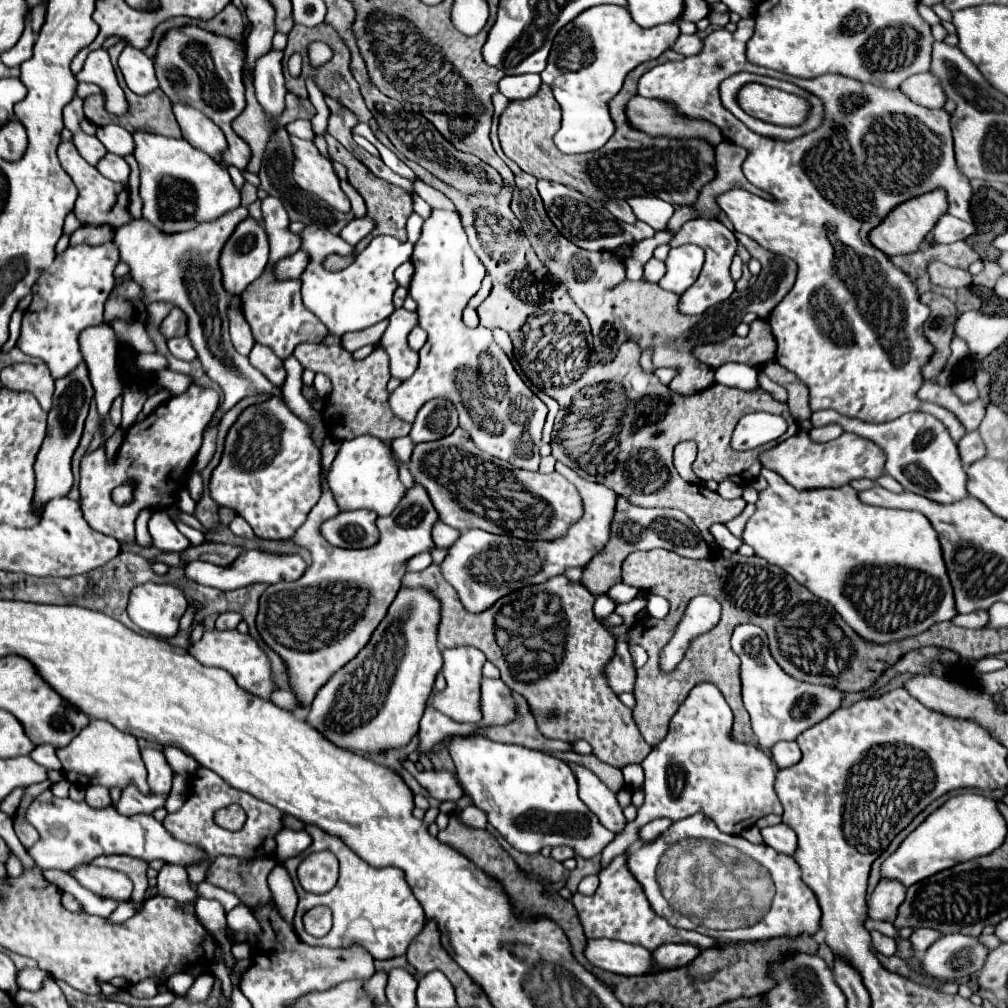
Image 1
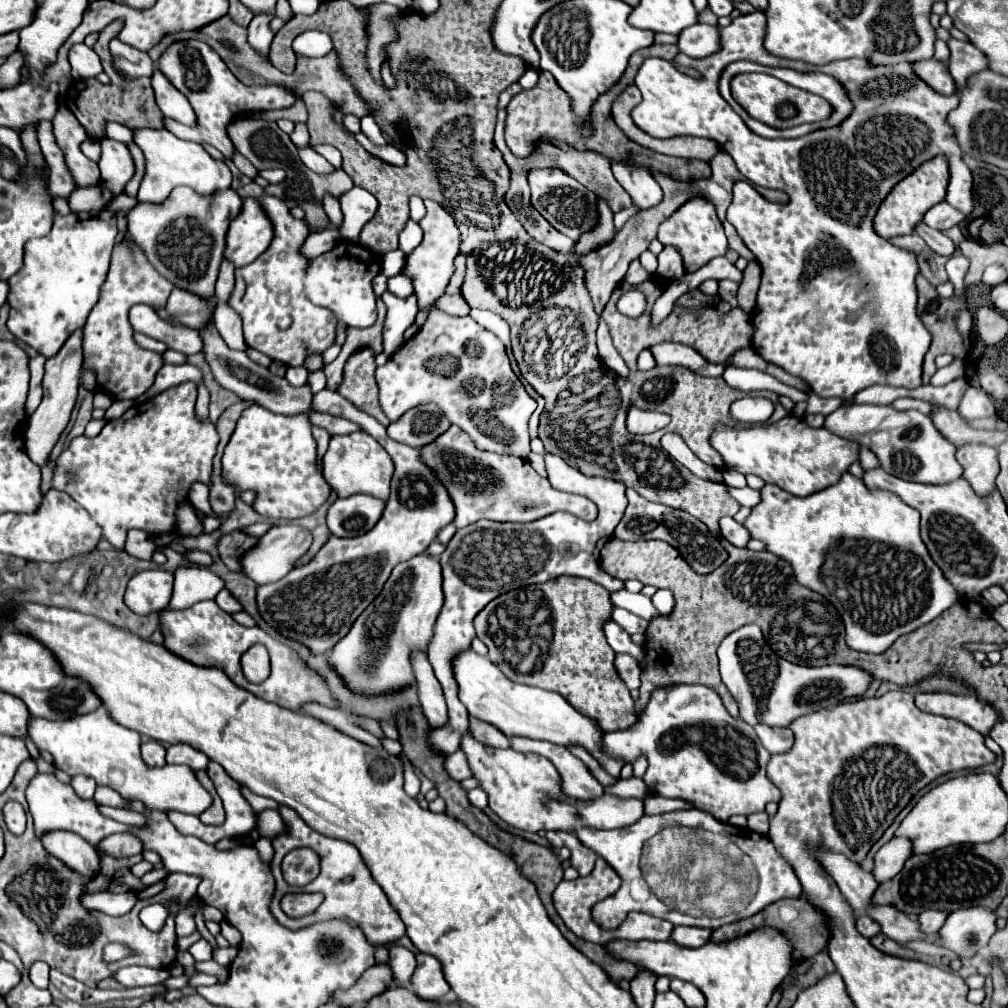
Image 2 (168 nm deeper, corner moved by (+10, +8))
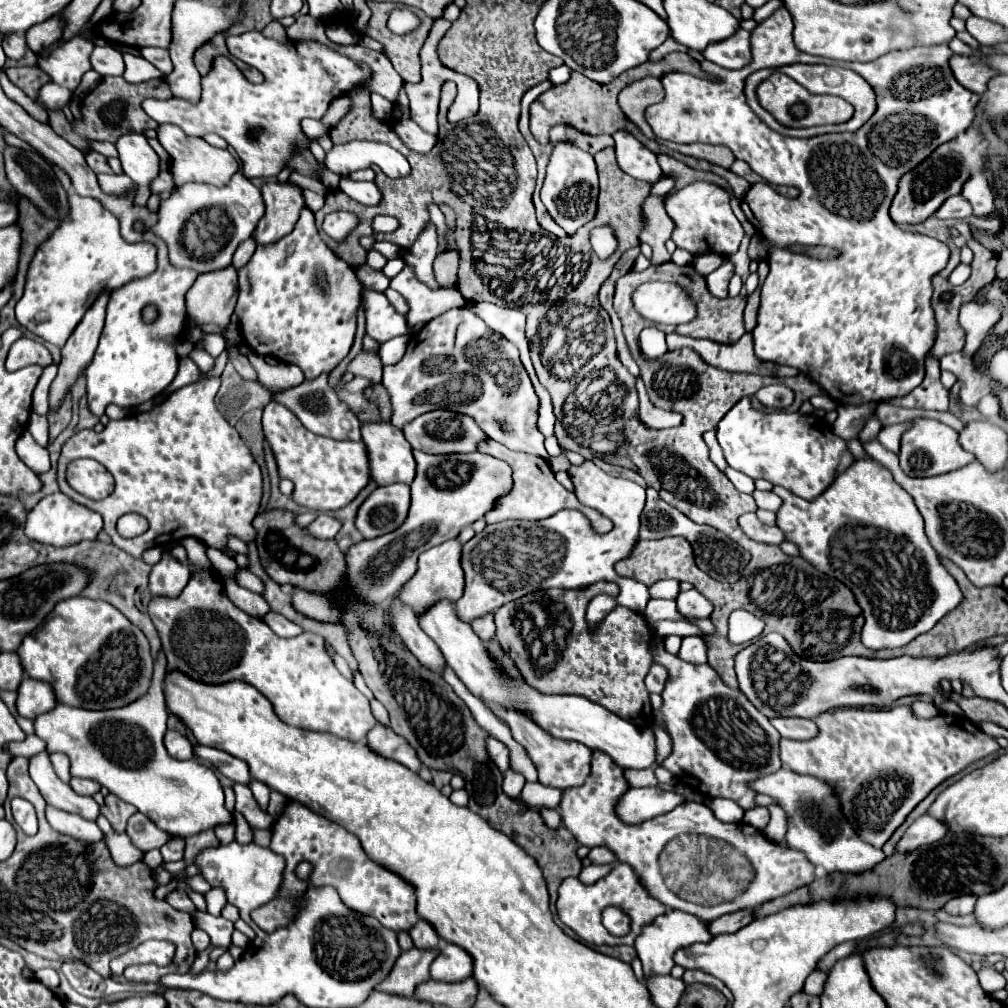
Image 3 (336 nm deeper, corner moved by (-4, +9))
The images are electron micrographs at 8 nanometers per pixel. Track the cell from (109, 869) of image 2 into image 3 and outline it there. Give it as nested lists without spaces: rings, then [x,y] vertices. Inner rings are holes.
[[[104,815],[98,817],[96,825],[102,829],[106,847],[108,847],[116,865],[134,865],[134,863],[140,863],[144,859],[144,853],[140,853],[140,849],[136,849],[132,845],[132,841],[126,837],[126,833],[114,831]]]

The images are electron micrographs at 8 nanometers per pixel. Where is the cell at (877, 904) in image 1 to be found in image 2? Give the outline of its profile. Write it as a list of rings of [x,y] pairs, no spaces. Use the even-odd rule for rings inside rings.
[[[894,836],[874,856],[874,870],[872,870],[874,878],[878,882],[894,878],[910,856],[912,856],[912,842],[904,836]]]

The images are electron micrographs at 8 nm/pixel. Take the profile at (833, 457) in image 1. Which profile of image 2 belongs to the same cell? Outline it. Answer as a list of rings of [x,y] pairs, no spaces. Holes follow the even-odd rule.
[[[792,414],[774,424],[758,424],[750,428],[714,424],[710,444],[722,456],[726,468],[744,476],[760,476],[766,484],[776,484],[796,496],[810,496],[836,484],[848,466],[858,460],[856,442],[840,438],[826,428],[810,428],[804,418],[796,418]]]

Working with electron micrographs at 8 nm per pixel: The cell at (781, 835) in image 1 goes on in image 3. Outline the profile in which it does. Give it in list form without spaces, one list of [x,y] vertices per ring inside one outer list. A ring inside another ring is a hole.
[[[756,807],[756,809],[750,809],[750,811],[744,813],[744,823],[752,825],[752,827],[756,827],[760,831],[764,831],[768,821],[770,821],[770,813],[768,813],[766,807]]]

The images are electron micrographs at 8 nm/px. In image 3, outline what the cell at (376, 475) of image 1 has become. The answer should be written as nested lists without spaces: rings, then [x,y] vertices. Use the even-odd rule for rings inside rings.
[[[384,421],[364,423],[362,443],[368,453],[370,479],[376,485],[412,483],[416,463],[412,457],[412,447],[398,427]]]

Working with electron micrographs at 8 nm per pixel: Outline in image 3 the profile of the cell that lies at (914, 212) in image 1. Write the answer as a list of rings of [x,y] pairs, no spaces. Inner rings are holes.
[[[970,127],[968,133],[962,133],[960,137],[956,137],[956,141],[948,141],[948,143],[940,145],[932,153],[932,157],[928,157],[928,161],[924,161],[922,165],[918,165],[910,173],[906,173],[900,179],[900,189],[898,189],[898,193],[892,201],[892,207],[890,207],[890,217],[894,219],[894,223],[898,223],[898,225],[924,223],[932,213],[936,213],[936,209],[948,197],[958,195],[962,191],[964,181],[972,173],[976,173],[984,167],[986,147],[988,147],[988,143],[980,135],[980,131]]]

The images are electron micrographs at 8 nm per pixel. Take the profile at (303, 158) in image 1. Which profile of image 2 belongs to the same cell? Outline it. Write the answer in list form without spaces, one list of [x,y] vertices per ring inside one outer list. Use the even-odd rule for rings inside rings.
[[[310,146],[300,148],[298,152],[300,152],[302,162],[304,162],[310,170],[314,170],[314,172],[318,172],[318,174],[328,174],[328,172],[334,172],[334,166],[332,166],[332,164],[330,164],[324,156],[316,154]]]

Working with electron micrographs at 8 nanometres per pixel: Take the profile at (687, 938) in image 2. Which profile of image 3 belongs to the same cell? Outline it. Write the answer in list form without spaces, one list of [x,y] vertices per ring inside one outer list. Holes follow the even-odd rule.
[[[746,909],[746,911],[740,911],[740,913],[730,913],[726,917],[720,917],[720,919],[712,921],[708,925],[708,933],[712,937],[722,935],[722,933],[736,933],[738,929],[742,929],[750,921],[752,921],[752,909]]]

